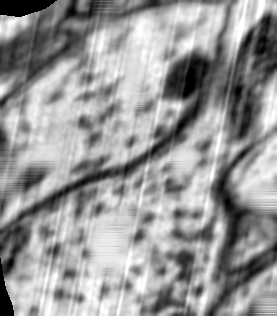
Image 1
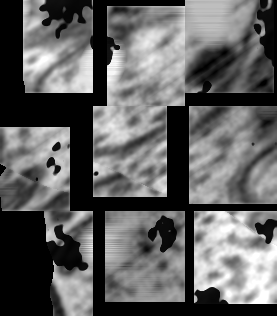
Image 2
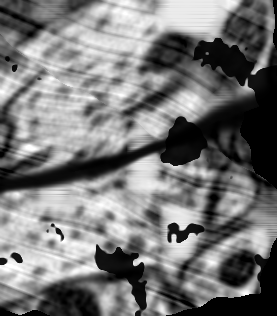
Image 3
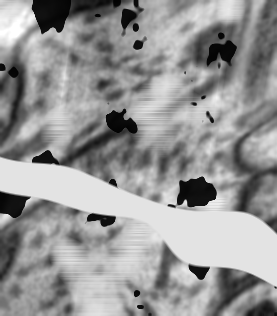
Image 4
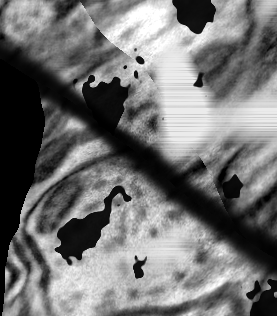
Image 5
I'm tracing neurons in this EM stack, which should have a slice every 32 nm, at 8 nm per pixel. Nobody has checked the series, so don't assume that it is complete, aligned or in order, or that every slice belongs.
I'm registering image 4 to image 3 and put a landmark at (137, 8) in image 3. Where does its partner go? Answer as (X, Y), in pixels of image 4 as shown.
(171, 5)

